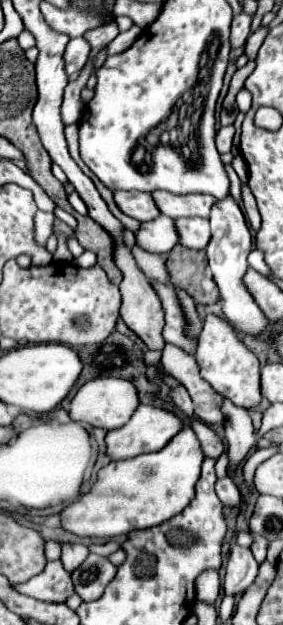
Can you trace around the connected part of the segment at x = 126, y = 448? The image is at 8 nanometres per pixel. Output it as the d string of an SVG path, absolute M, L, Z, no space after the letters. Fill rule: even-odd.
M139 405L133 413L133 417L129 419L129 423L123 429L113 429L107 433L105 437L105 447L107 447L107 455L111 459L131 459L135 455L141 453L151 453L151 451L159 451L167 445L167 441L181 429L181 419L165 409L153 407L153 405Z

